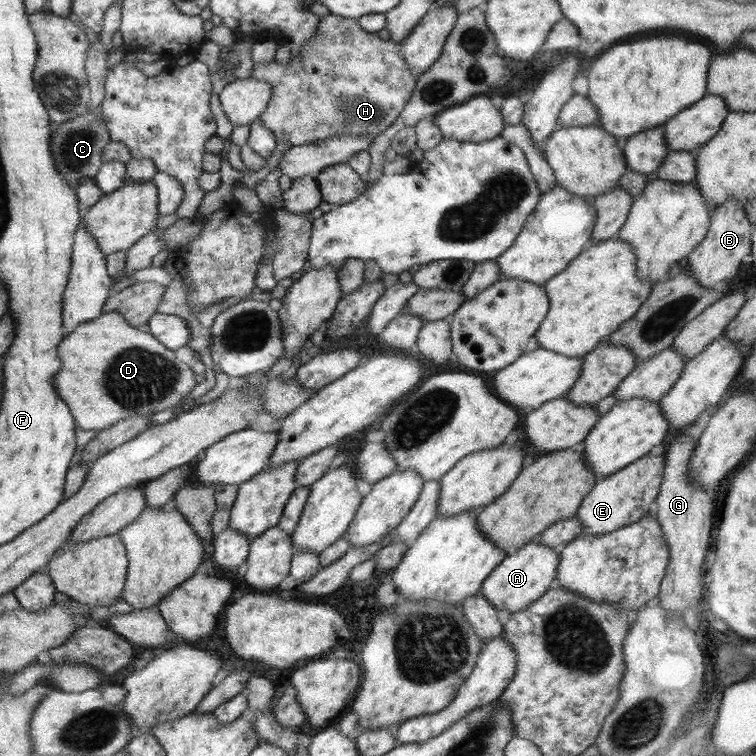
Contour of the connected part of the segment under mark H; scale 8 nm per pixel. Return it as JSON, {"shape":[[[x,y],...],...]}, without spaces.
{"shape":[[[332,13],[321,16],[318,19],[316,34],[314,34],[314,38],[308,40],[308,44],[306,44],[304,50],[300,52],[300,56],[291,56],[290,58],[287,57],[285,61],[281,60],[282,58],[279,59],[276,57],[268,66],[264,66],[264,64],[254,64],[251,77],[263,80],[272,87],[272,98],[270,98],[268,108],[259,116],[259,119],[263,122],[263,125],[274,134],[274,138],[278,143],[289,142],[292,146],[316,143],[320,140],[326,140],[329,136],[334,136],[335,134],[349,134],[349,132],[351,132],[351,134],[365,134],[365,132],[369,132],[369,134],[373,134],[373,136],[378,136],[398,118],[404,106],[410,101],[412,92],[414,92],[416,88],[418,77],[412,75],[412,71],[408,69],[404,57],[398,52],[397,44],[392,41],[386,42],[386,40],[382,40],[376,33],[365,32],[365,30],[362,30],[358,25],[356,18],[344,18],[343,16]]]}

